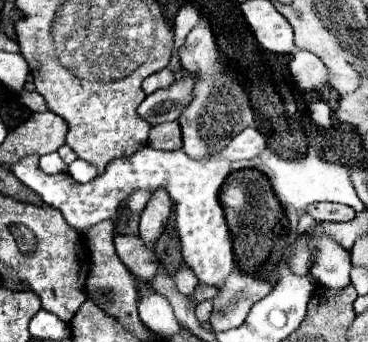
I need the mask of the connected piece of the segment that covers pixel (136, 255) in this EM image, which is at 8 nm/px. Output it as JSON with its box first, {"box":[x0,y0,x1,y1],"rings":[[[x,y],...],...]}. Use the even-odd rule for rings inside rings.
{"box":[113,234,159,280],"rings":[[[117,234],[113,244],[117,250],[117,256],[133,274],[137,274],[141,280],[149,280],[151,276],[155,276],[159,260],[153,254],[153,250],[147,248],[137,236]]]}

